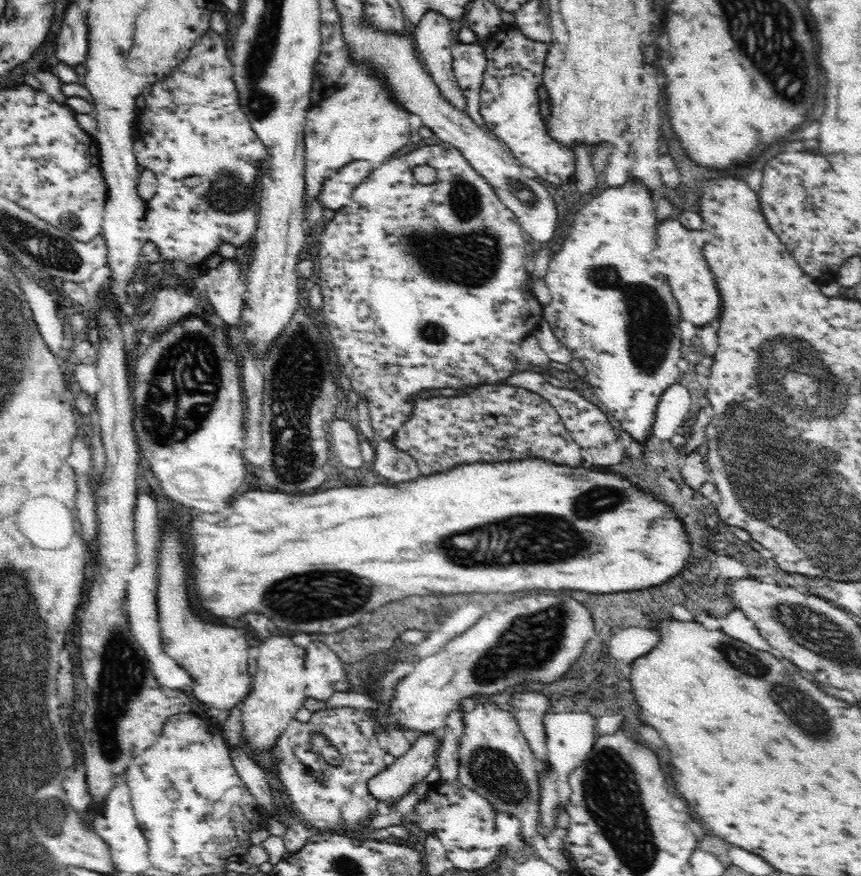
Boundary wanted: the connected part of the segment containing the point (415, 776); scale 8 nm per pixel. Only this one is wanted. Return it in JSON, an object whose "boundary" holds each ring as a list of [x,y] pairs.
{"boundary":[[[426,733],[420,735],[418,742],[412,745],[411,750],[397,758],[395,764],[386,767],[380,774],[377,774],[369,782],[369,794],[376,799],[380,809],[393,807],[398,801],[401,801],[406,795],[413,793],[413,790],[419,785],[426,782],[426,776],[431,773],[431,770],[437,766],[436,736],[434,733]]]}

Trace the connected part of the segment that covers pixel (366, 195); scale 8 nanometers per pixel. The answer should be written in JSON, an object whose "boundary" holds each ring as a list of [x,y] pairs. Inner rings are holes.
{"boundary":[[[424,146],[418,150],[408,152],[406,156],[388,159],[385,163],[376,166],[370,178],[359,184],[347,207],[340,207],[335,211],[332,220],[326,224],[324,234],[320,236],[320,252],[318,252],[318,284],[322,286],[324,294],[324,310],[322,314],[332,344],[336,346],[336,358],[342,366],[342,372],[352,378],[352,388],[370,398],[370,414],[372,426],[380,434],[381,440],[390,441],[398,428],[412,412],[402,412],[402,402],[408,402],[420,390],[430,388],[453,388],[464,390],[480,385],[502,384],[507,378],[520,372],[524,366],[520,364],[517,352],[522,341],[533,334],[543,318],[543,305],[533,295],[530,289],[530,269],[528,254],[524,252],[526,237],[520,228],[520,223],[509,208],[499,199],[495,190],[488,181],[476,172],[476,169],[464,158],[464,155],[452,146]],[[416,166],[432,166],[437,172],[436,181],[432,184],[421,184],[414,179],[412,169]]]}

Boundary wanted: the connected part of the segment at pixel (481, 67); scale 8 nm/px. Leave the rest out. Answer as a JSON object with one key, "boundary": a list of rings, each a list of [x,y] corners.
{"boundary":[[[456,43],[452,47],[454,75],[458,81],[459,87],[467,98],[468,106],[466,111],[468,115],[480,124],[485,126],[484,119],[479,112],[480,108],[480,89],[481,82],[484,79],[486,68],[488,68],[488,59],[481,45]]]}

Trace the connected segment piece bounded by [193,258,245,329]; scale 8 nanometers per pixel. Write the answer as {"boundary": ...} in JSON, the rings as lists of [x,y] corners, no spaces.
{"boundary":[[[236,258],[223,259],[216,267],[208,271],[206,278],[194,278],[193,282],[204,284],[210,306],[214,308],[216,316],[234,329],[240,322],[240,309],[243,303],[244,284],[243,266]]]}

